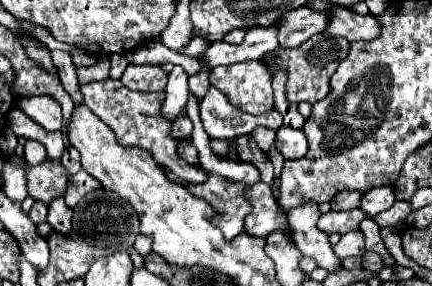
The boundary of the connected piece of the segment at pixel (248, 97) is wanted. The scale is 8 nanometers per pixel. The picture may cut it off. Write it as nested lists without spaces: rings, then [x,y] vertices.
[[[261,61],[217,67],[209,73],[209,83],[241,111],[257,115],[273,109],[271,75]]]

